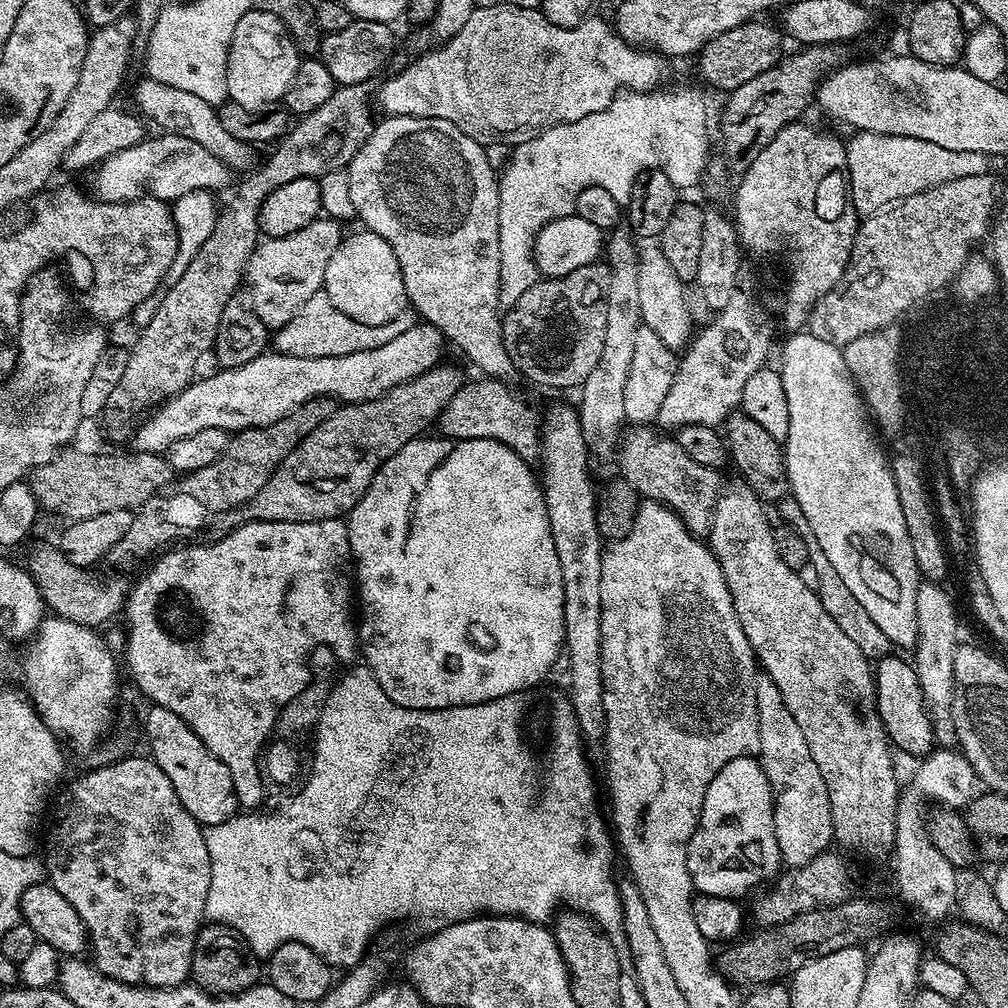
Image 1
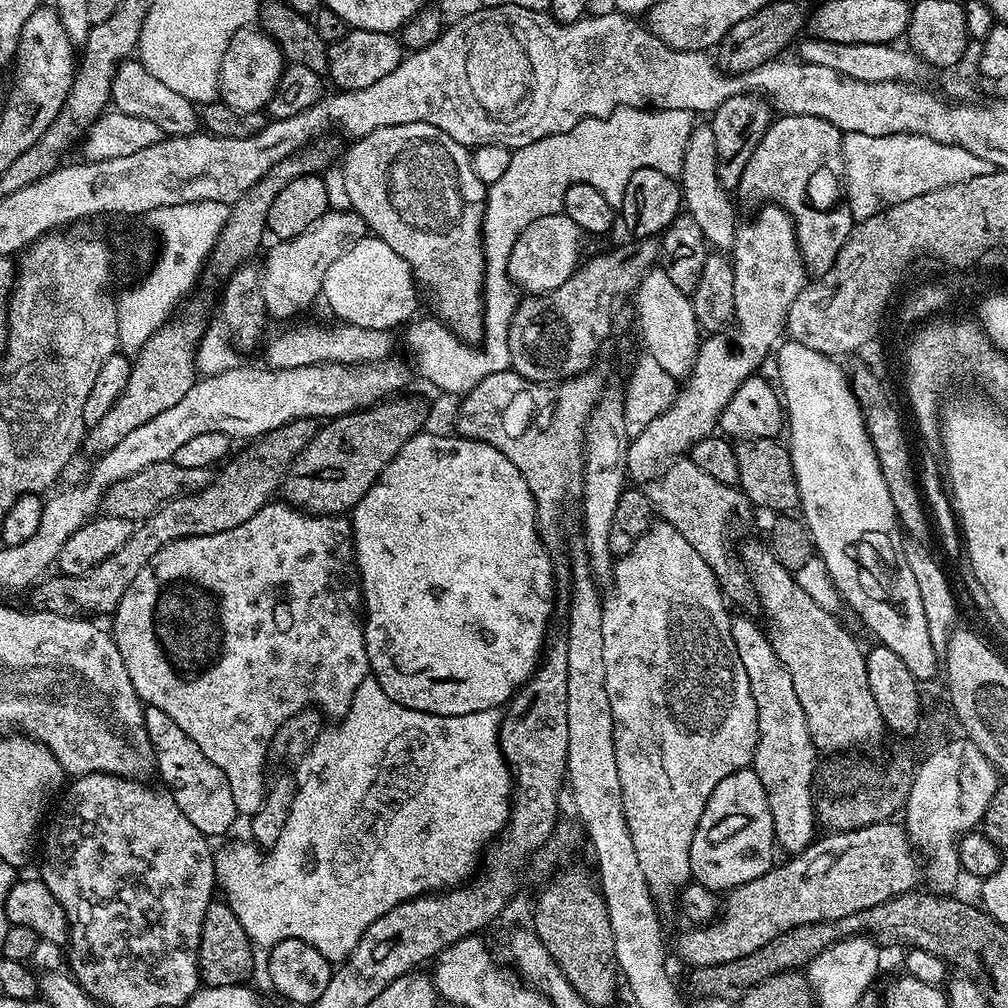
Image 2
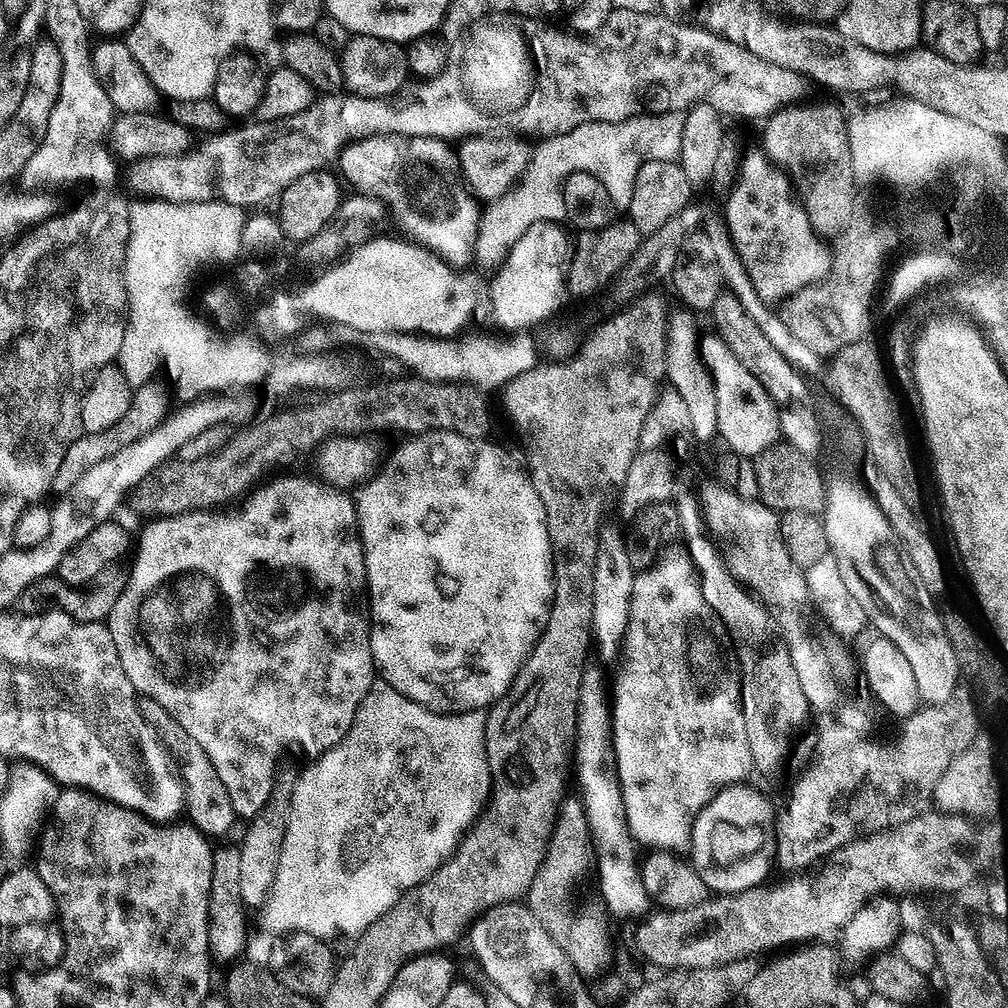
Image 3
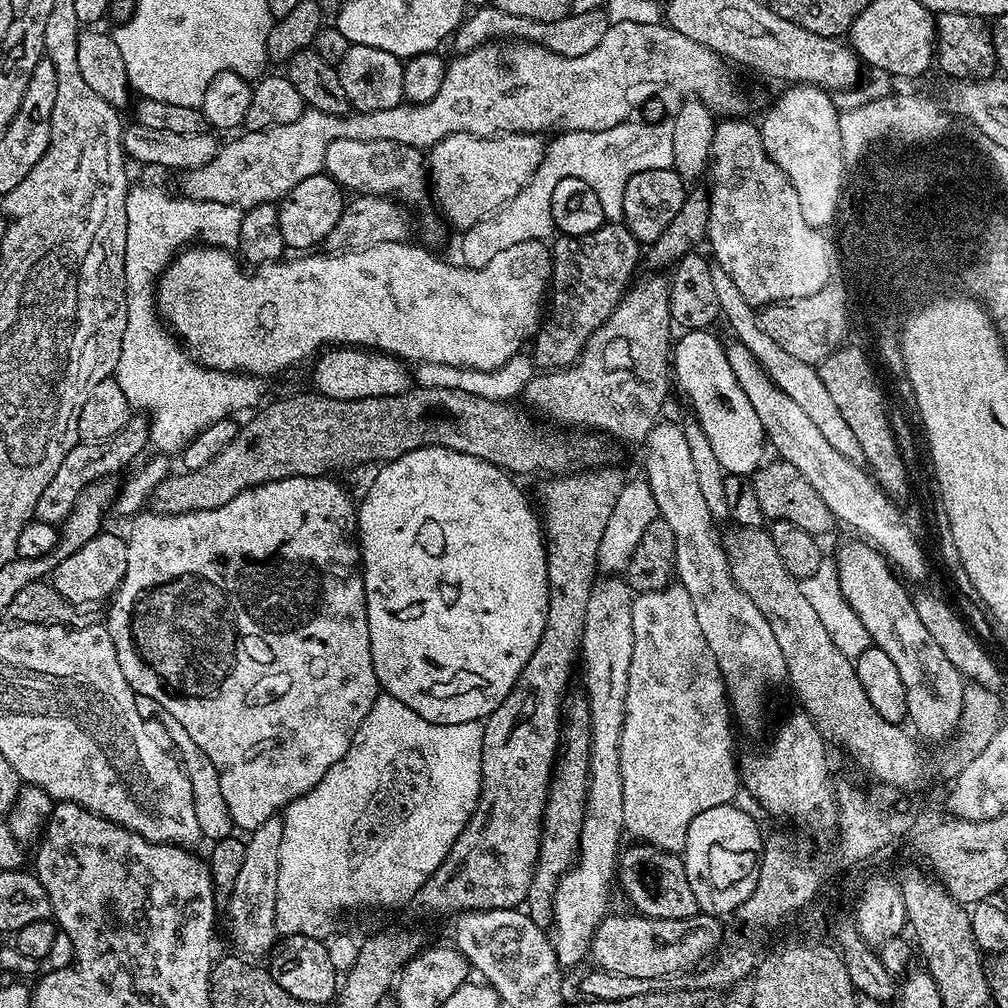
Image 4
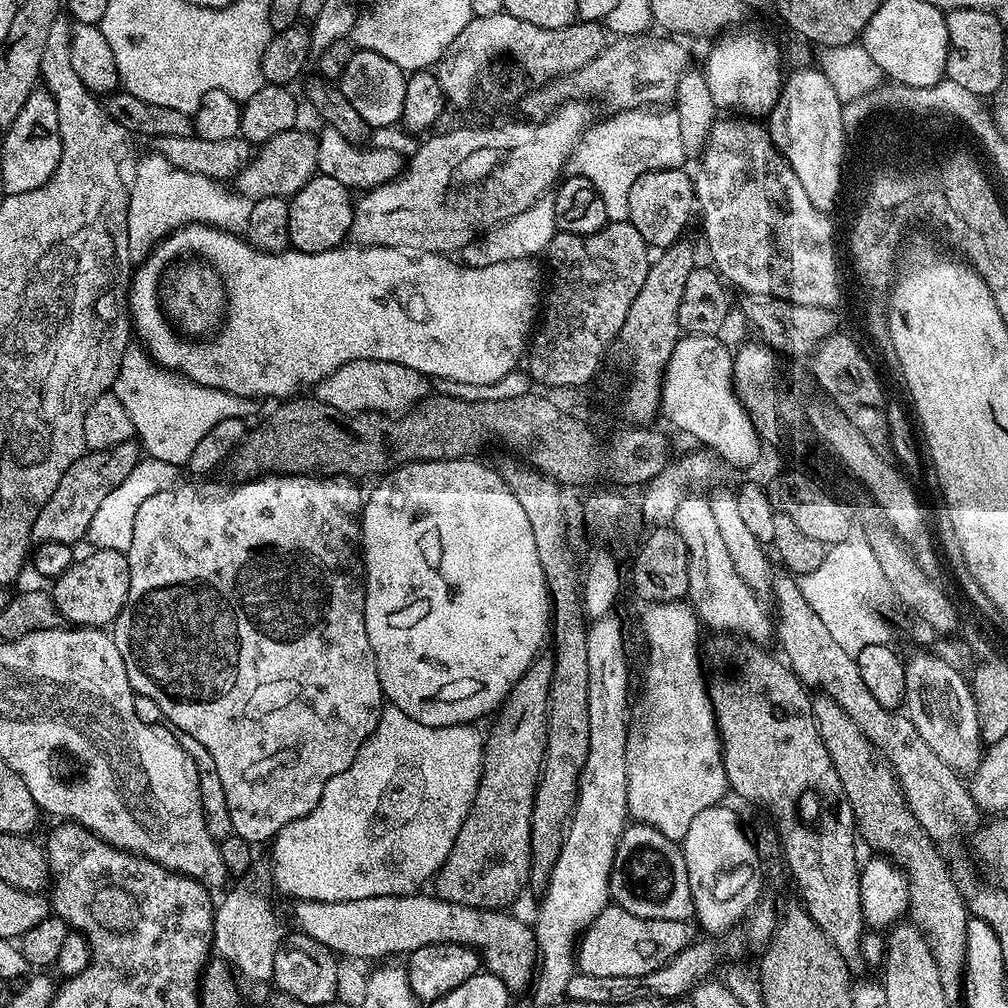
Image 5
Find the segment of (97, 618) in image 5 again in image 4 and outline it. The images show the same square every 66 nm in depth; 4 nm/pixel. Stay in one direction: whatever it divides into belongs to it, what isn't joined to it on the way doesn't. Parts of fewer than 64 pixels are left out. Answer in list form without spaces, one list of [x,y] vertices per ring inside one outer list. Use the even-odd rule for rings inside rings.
[[[102,530],[86,546],[74,550],[74,554],[60,556],[50,573],[50,583],[72,606],[88,606],[99,600],[107,601],[119,589],[128,569],[128,541],[122,535],[115,536],[109,530]]]

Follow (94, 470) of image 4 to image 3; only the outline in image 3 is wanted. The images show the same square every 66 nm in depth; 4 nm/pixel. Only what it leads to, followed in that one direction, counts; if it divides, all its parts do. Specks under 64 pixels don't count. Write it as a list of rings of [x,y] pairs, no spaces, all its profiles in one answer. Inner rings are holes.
[[[156,383],[141,384],[133,391],[130,408],[126,410],[126,414],[122,414],[122,418],[118,418],[118,422],[114,422],[114,426],[110,426],[108,430],[84,432],[72,443],[70,450],[66,450],[66,458],[62,458],[62,466],[58,466],[58,474],[54,474],[53,493],[62,494],[70,490],[70,486],[74,486],[74,482],[78,482],[78,478],[82,478],[82,474],[90,470],[90,466],[98,466],[98,462],[106,462],[106,458],[118,454],[122,446],[136,442],[142,434],[148,434],[164,421],[170,411],[168,392],[162,385]]]

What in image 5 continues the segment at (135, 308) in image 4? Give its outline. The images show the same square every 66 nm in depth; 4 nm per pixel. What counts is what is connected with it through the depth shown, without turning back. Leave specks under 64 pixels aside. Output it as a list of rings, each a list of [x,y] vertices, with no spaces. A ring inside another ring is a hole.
[[[151,155],[137,163],[134,190],[130,190],[128,251],[133,257],[147,256],[156,241],[186,224],[215,224],[224,232],[237,234],[245,231],[253,201],[221,181],[211,180],[202,174],[190,174],[174,166],[164,156]],[[140,346],[124,351],[122,366],[116,375],[114,391],[118,402],[126,406],[130,422],[134,422],[135,439],[151,459],[187,465],[194,446],[226,418],[249,418],[260,412],[261,401],[250,396],[235,396],[217,388],[195,384],[185,376],[161,368]]]

